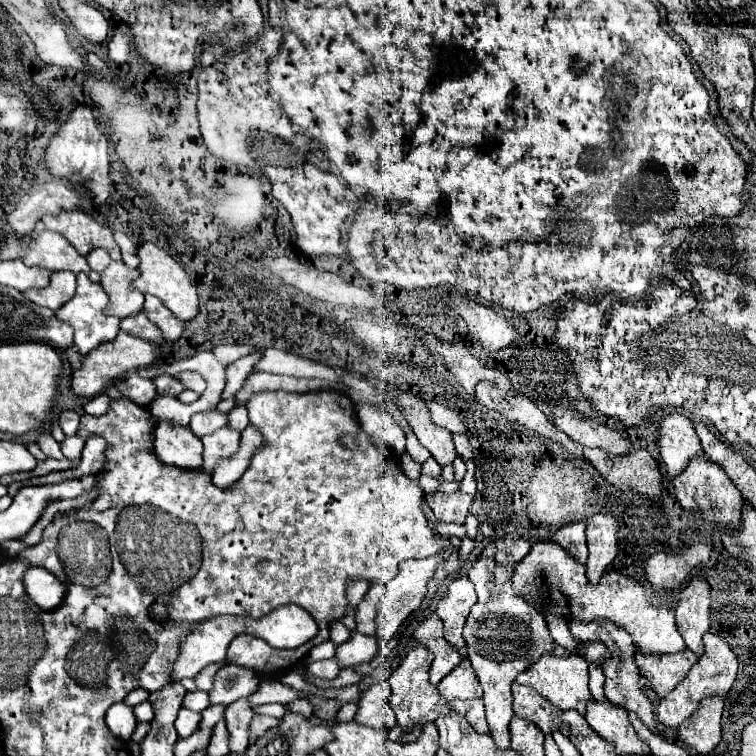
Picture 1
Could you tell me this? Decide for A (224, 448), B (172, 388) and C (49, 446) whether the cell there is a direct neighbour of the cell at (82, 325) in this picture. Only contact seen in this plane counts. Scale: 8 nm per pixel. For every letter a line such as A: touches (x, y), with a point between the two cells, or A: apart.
A: apart
B: apart
C: apart

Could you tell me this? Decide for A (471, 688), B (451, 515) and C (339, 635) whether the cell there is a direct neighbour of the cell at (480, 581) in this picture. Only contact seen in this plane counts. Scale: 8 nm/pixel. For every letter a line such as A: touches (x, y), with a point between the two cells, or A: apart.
A: apart
B: apart
C: apart

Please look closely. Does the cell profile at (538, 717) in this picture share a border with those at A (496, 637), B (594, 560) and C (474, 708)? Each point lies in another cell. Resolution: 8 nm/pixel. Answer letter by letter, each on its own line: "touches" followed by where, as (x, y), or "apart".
A: touches (512, 699)
B: apart
C: apart

